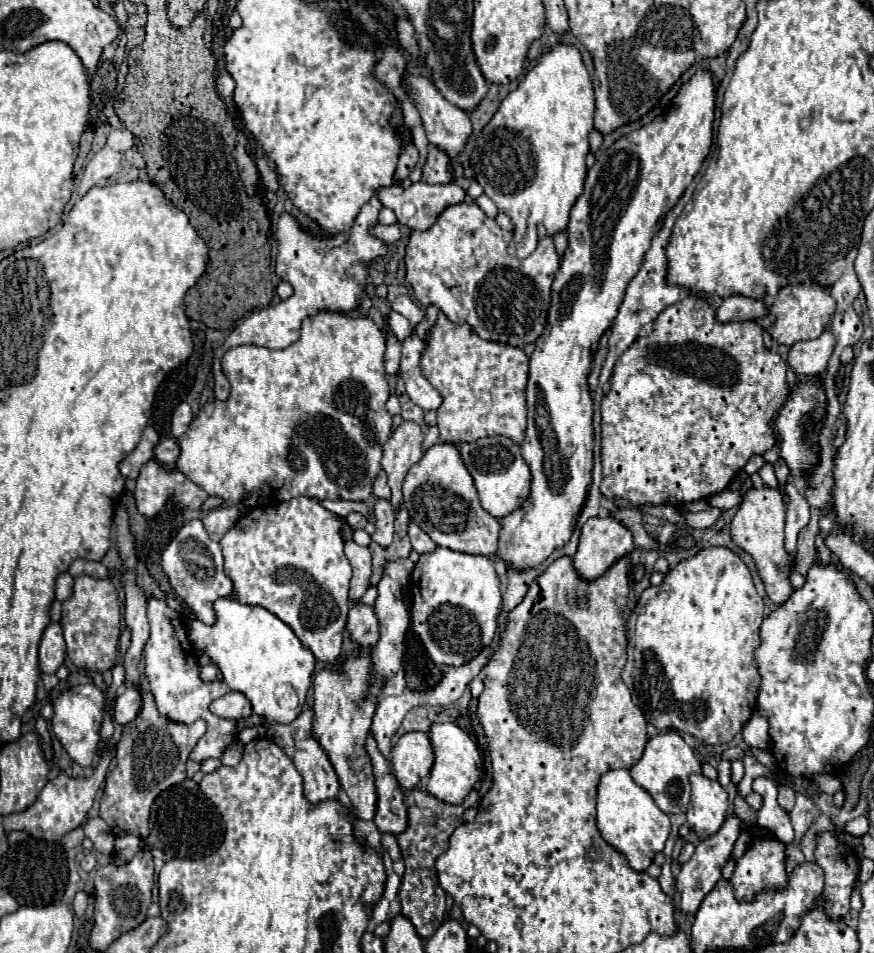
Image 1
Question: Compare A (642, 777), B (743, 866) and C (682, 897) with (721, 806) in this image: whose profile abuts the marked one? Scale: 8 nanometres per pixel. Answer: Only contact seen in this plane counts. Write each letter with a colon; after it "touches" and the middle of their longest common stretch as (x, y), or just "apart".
A: touches (690, 789)
B: apart
C: touches (716, 831)

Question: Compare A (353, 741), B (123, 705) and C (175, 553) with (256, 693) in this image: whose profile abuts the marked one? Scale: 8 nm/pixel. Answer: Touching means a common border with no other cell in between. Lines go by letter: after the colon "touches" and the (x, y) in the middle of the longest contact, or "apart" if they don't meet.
A: touches (312, 676)
B: apart
C: touches (214, 612)

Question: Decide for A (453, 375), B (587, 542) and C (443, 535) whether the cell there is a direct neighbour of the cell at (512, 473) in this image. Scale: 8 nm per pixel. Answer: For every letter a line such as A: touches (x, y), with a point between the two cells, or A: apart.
A: touches (490, 435)
B: apart
C: touches (474, 484)

